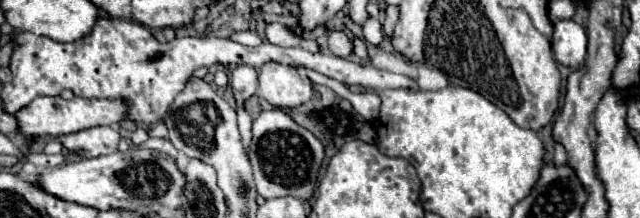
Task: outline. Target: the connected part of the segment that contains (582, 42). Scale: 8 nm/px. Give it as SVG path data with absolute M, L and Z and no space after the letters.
M572 19L554 21L552 51L558 63L572 69L584 67L586 53L588 53L586 47L588 47L588 37L582 25L574 23Z

